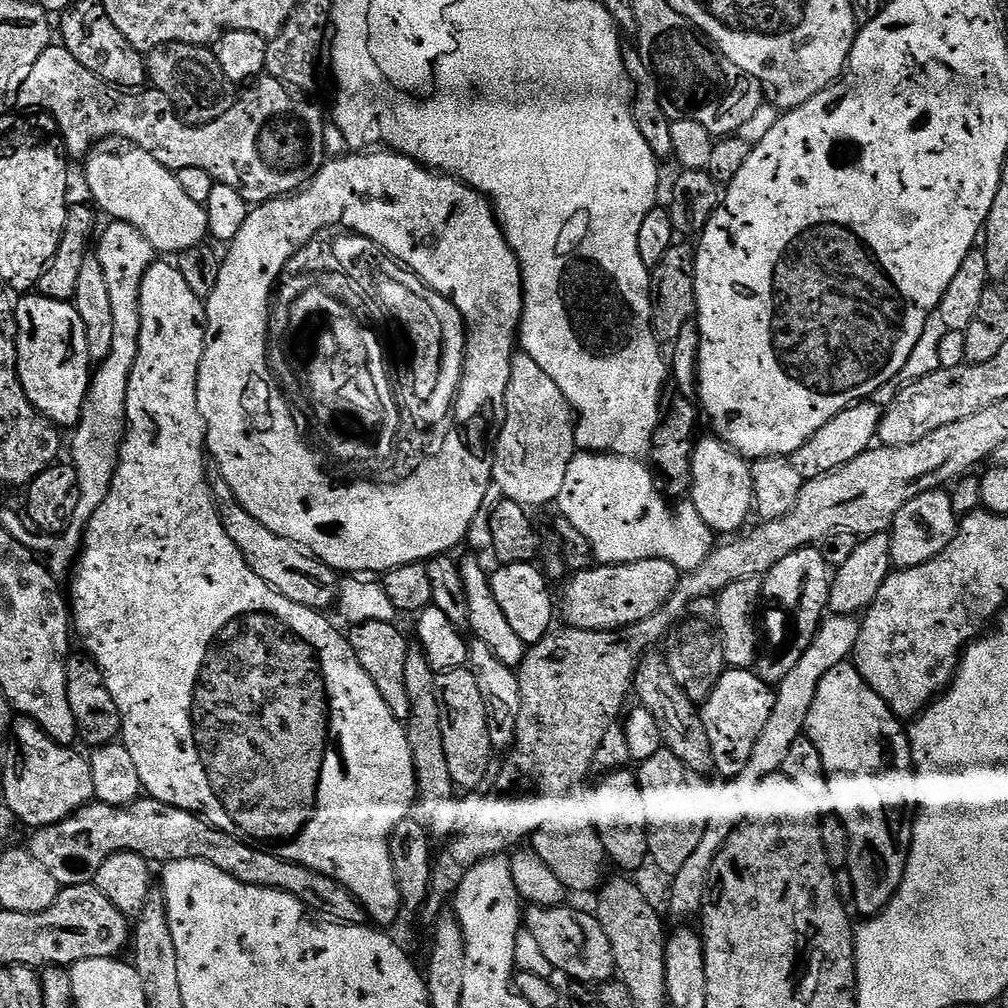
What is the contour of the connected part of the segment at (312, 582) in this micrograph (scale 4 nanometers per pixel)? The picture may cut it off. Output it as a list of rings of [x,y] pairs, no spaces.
[[[212,466],[207,471],[208,484],[212,488],[212,498],[216,501],[222,526],[226,534],[230,534],[230,542],[238,546],[246,566],[250,566],[250,570],[254,570],[254,574],[258,574],[258,578],[262,578],[266,586],[290,598],[290,602],[298,602],[302,606],[317,610],[328,610],[331,604],[333,607],[340,594],[341,581],[337,573],[293,540],[274,534],[274,530],[266,530],[266,526],[258,522],[258,518],[254,518],[240,505],[234,490],[230,490],[230,486],[217,468]]]

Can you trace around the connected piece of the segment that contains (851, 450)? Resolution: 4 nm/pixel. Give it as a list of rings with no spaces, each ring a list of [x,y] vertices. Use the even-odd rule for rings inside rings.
[[[857,402],[849,408],[842,409],[818,434],[811,436],[807,442],[799,448],[790,458],[794,470],[798,470],[803,481],[822,478],[858,458],[873,447],[880,431],[880,417],[882,415],[881,407],[873,402]]]

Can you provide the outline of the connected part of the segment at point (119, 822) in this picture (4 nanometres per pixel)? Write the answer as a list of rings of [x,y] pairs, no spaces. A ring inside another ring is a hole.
[[[151,798],[135,800],[127,808],[93,802],[80,808],[70,819],[37,829],[32,836],[31,842],[28,842],[29,852],[42,866],[46,866],[63,887],[93,883],[98,870],[108,858],[117,853],[137,852],[144,860],[157,860],[160,866],[170,864],[173,860],[208,862],[210,866],[238,878],[238,882],[246,886],[282,890],[298,898],[309,913],[329,924],[361,926],[366,920],[364,907],[354,898],[354,894],[350,894],[350,890],[346,890],[346,886],[334,878],[251,848],[246,842],[218,830],[193,812]]]

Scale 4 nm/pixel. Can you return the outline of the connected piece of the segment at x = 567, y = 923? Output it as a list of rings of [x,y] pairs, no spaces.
[[[529,907],[526,912],[526,931],[534,936],[550,966],[560,976],[569,976],[569,981],[585,986],[609,983],[616,976],[616,963],[614,950],[610,950],[610,938],[606,938],[606,930],[602,930],[600,921],[591,911],[579,912],[576,908],[568,907]]]

